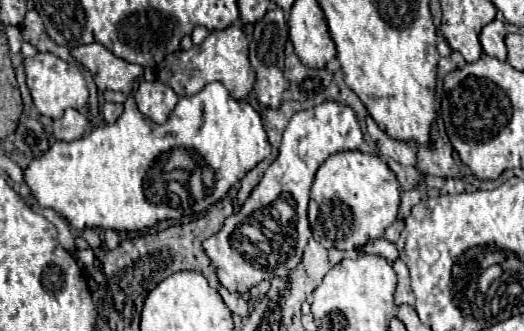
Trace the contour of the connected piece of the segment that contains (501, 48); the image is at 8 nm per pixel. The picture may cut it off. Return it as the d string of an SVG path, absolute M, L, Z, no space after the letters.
M494 19L488 25L484 25L484 29L480 33L480 43L482 43L484 53L490 57L496 57L500 61L506 61L504 37L506 37L506 27L500 19Z

